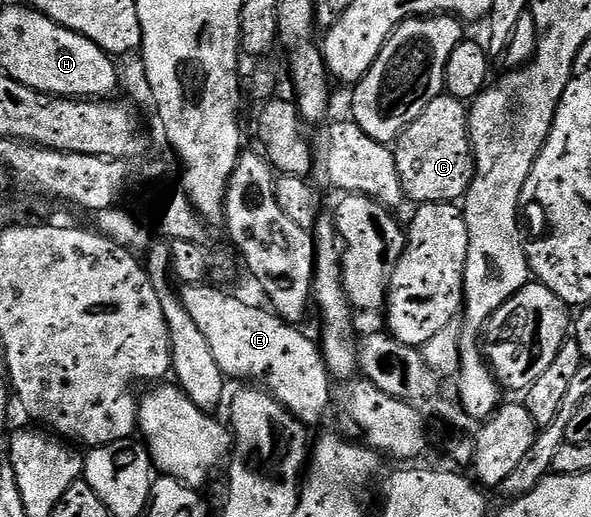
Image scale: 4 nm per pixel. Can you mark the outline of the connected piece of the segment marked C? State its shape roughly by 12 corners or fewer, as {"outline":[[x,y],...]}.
{"outline":[[440,94],[394,143],[409,203],[459,203],[469,107]]}

